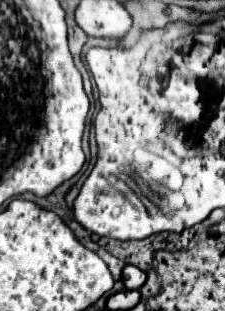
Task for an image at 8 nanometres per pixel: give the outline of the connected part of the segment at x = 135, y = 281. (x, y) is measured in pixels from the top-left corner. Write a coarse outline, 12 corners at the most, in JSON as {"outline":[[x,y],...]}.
{"outline":[[127,264],[123,268],[123,284],[139,290],[145,284],[145,272]]}

